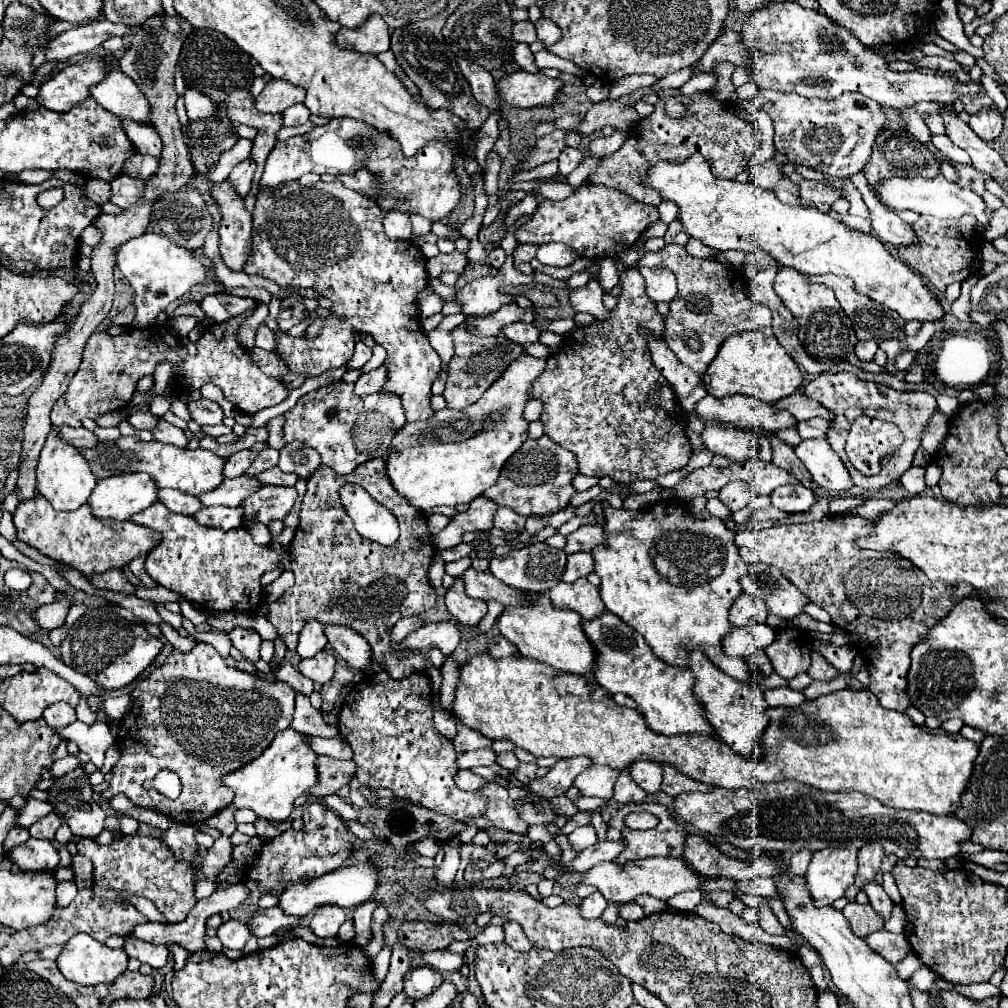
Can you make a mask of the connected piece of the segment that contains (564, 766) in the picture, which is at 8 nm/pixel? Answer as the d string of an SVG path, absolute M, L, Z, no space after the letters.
M586 757L560 759L544 779L533 781L529 785L530 793L546 801L556 795L564 795L572 787L574 779L590 765L592 761L586 761Z

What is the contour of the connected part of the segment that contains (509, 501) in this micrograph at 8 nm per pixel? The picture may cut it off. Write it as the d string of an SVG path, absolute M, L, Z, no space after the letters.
M542 435L540 439L526 439L522 447L504 463L500 477L494 487L482 493L486 499L494 501L500 507L510 507L520 515L550 515L562 511L574 495L572 477L578 473L574 453L562 449L550 437Z

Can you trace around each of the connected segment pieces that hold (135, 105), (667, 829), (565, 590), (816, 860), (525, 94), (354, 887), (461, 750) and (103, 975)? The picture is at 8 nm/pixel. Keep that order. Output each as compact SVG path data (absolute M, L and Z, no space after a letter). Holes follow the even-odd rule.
M112 65L106 71L106 77L98 83L90 87L90 95L110 113L118 115L118 117L130 117L134 121L146 121L150 123L150 105L146 105L146 97L142 97L142 93L138 93L138 87L134 85L134 81L130 81L130 77L126 77L118 65Z
M628 803L628 805L624 805L624 807L620 807L616 811L616 815L610 819L608 825L614 827L614 829L620 829L622 835L624 835L624 841L626 841L624 851L616 857L618 865L626 865L626 863L648 859L648 857L682 857L684 855L684 841L688 837L688 831L686 831L684 823L678 821L664 805L658 805L658 803ZM632 811L648 811L648 813L656 815L660 819L660 823L654 829L650 829L650 831L632 831L632 829L626 829L624 827L624 817L628 813L632 813Z
M586 579L574 583L558 583L548 591L548 597L556 609L576 611L584 621L604 613L604 605L598 593L598 587L590 585Z
M822 849L812 855L804 879L816 907L832 905L854 885L856 855L856 849Z
M516 71L510 75L504 75L498 83L498 89L502 91L502 97L514 105L514 107L554 107L558 105L558 93L562 91L564 83L560 79L544 77L542 73L526 73Z
M364 861L364 863L358 863L354 867L336 869L336 871L324 873L320 877L314 877L312 881L290 885L288 889L284 889L280 893L278 907L286 915L292 915L292 917L306 917L312 909L316 909L320 905L326 905L326 903L328 905L338 905L338 907L358 907L364 901L368 901L370 895L376 891L378 877L380 877L380 869L372 861Z
M456 723L458 735L454 737L454 749L458 755L460 769L474 769L478 765L494 765L496 753L492 749L492 741L484 737L480 731L466 727L464 723Z
M86 933L74 935L56 961L62 975L78 985L112 983L128 967L124 949L110 949Z

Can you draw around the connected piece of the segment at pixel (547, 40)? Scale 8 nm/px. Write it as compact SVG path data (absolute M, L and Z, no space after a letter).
M545 17L540 18L535 26L537 38L542 41L546 47L554 45L562 36L560 28L553 21Z

